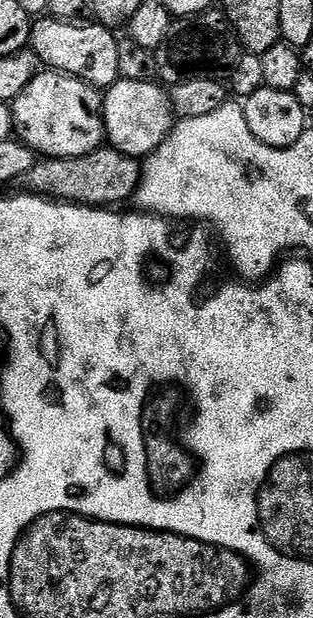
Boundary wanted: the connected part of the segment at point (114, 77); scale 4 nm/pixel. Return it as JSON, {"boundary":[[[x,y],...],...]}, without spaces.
{"boundary":[[[41,17],[34,22],[29,38],[29,47],[37,54],[38,64],[48,70],[60,71],[89,83],[92,87],[104,89],[121,78],[119,73],[119,39],[104,23],[68,23],[62,19]]]}

